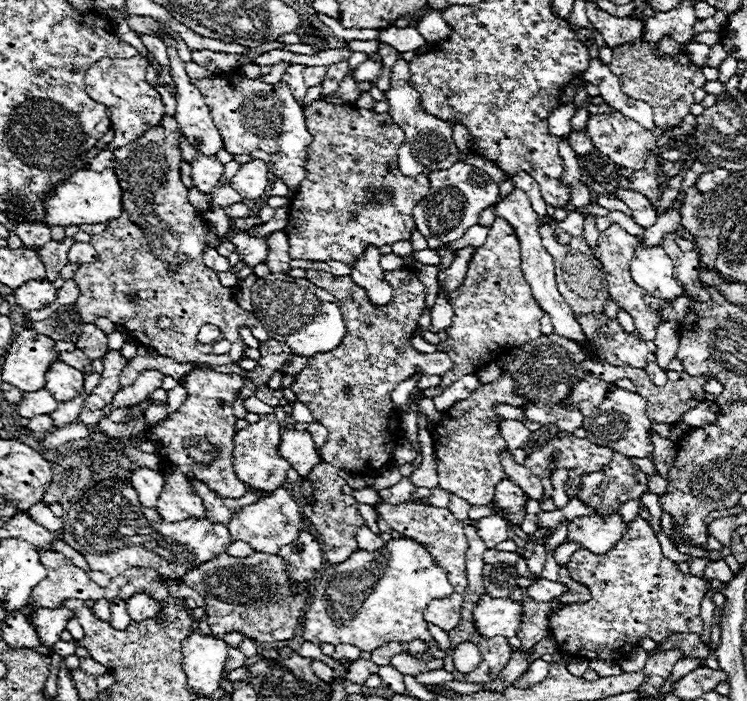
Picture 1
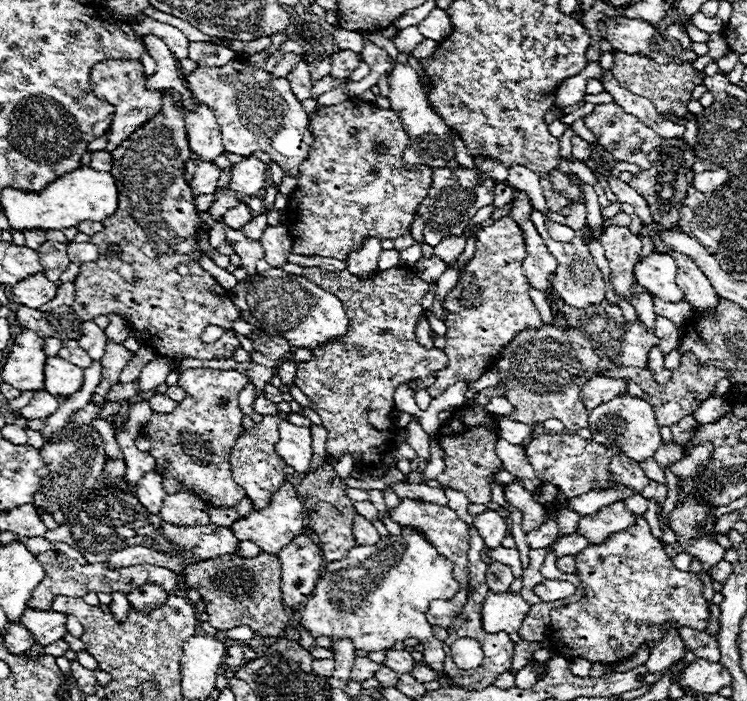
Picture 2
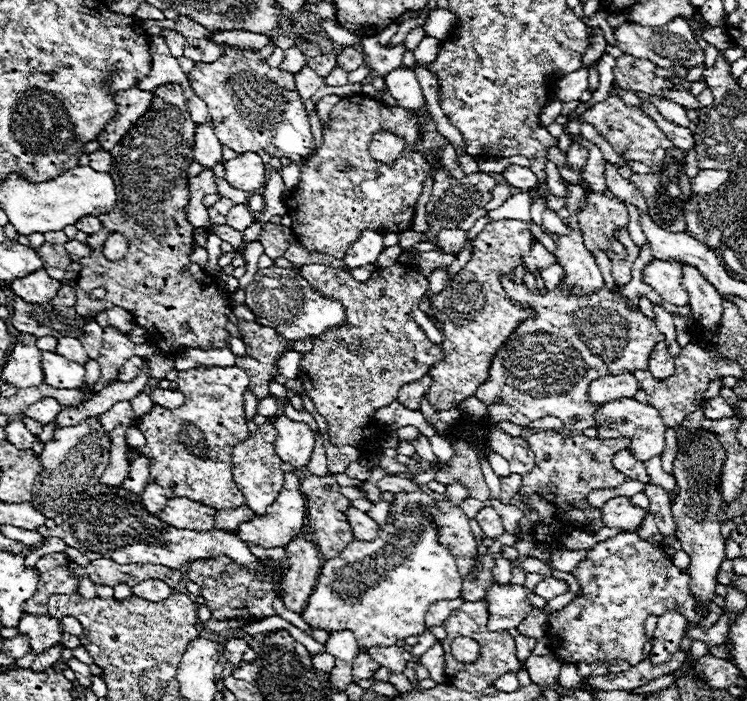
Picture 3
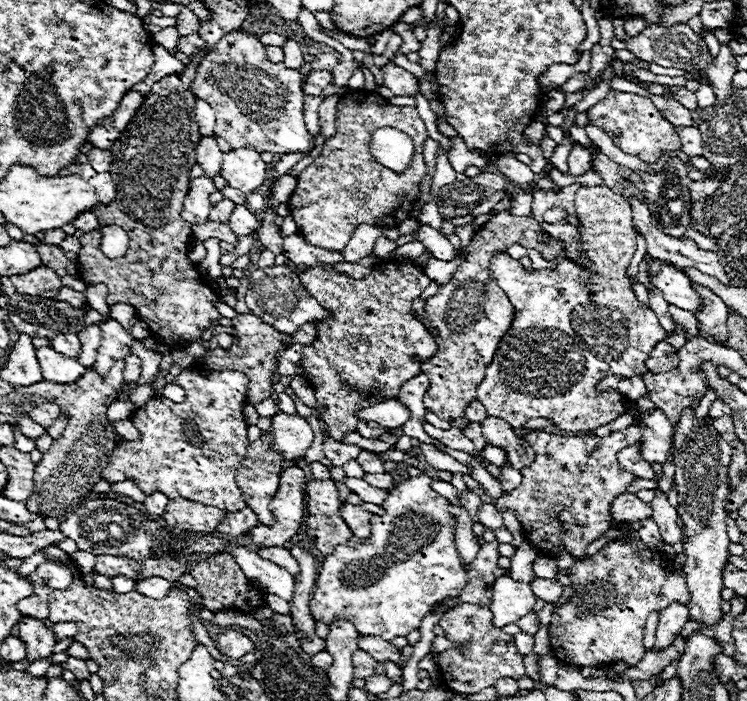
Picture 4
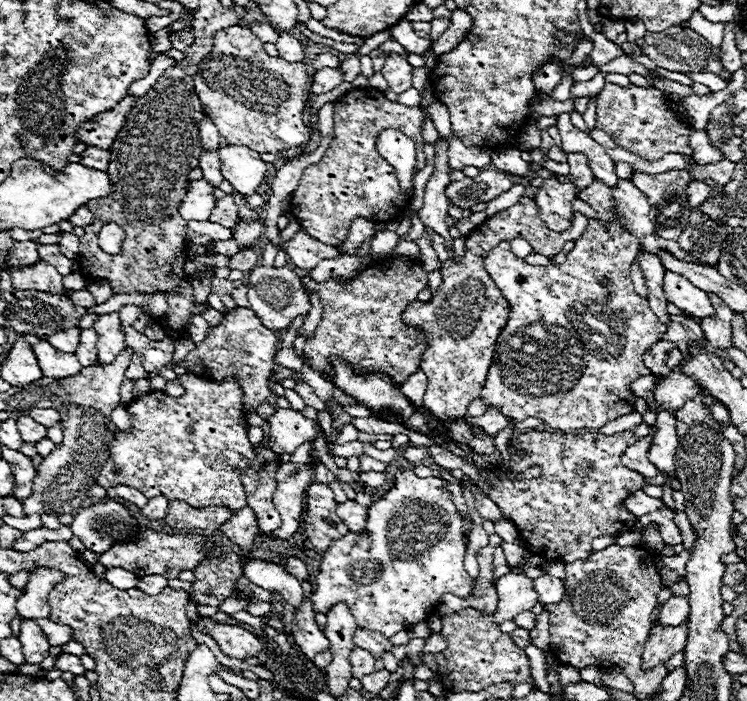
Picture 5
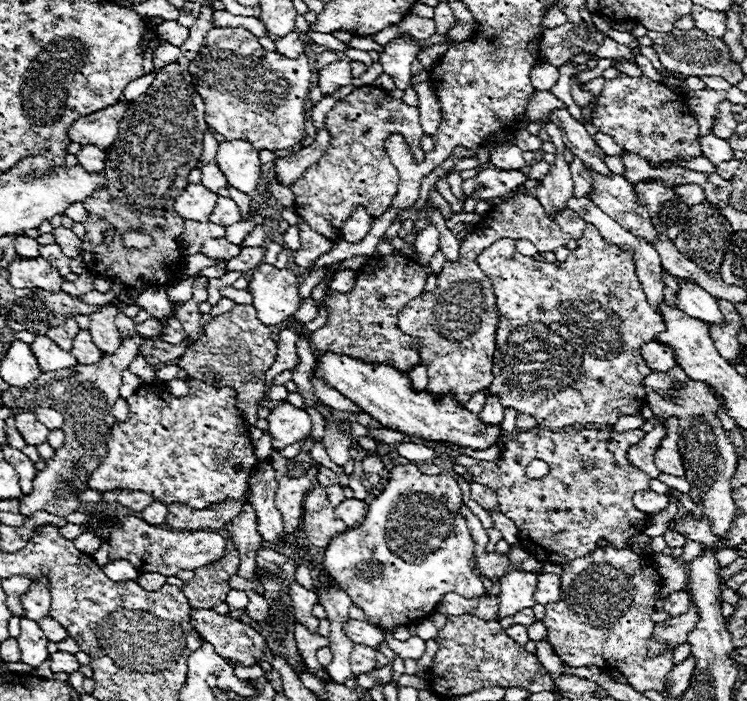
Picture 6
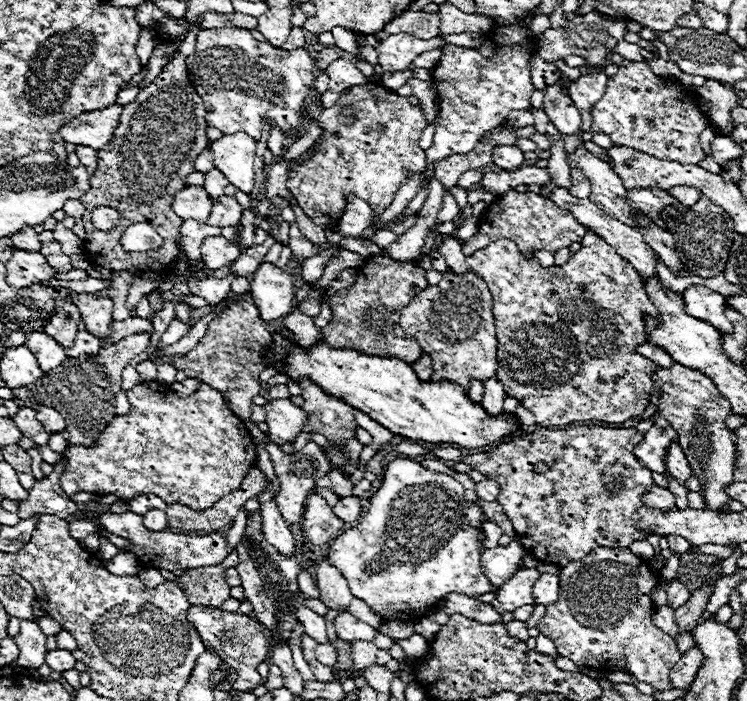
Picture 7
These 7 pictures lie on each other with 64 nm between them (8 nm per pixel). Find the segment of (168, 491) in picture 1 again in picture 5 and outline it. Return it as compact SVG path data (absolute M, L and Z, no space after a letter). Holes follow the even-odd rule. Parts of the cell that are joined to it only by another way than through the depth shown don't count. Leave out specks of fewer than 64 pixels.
M174 500L168 504L168 512L164 522L176 530L198 530L198 532L214 532L224 520L228 520L228 508L192 508L182 500Z

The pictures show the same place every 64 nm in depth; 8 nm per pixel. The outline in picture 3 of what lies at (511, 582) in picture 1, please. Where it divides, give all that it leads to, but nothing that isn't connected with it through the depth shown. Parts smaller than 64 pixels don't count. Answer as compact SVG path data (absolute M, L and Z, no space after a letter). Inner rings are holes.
M496 558L496 566L492 568L494 584L510 584L512 580L512 564L504 558Z

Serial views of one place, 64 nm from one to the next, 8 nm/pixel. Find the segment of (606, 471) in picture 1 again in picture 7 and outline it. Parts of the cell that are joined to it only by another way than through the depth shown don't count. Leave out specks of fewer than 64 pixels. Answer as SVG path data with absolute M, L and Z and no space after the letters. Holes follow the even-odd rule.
M654 414L654 426L650 428L650 432L644 434L644 440L638 444L638 448L634 448L634 456L638 458L638 462L652 470L652 472L666 472L664 468L664 452L668 448L670 442L674 442L676 432L674 428L668 424L668 420L660 418L658 414Z

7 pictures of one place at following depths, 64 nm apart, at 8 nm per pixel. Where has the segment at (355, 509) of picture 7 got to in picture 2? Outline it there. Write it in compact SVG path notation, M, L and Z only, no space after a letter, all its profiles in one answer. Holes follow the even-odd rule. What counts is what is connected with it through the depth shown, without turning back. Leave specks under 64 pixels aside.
M356 514L354 518L354 538L360 546L372 546L380 542L380 534L376 532L376 528L368 520L364 520L360 514Z

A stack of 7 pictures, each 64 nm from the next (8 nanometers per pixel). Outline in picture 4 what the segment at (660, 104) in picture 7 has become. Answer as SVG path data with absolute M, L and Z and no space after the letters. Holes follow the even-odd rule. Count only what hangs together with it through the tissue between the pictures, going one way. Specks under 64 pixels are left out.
M610 90L604 100L600 100L596 106L592 106L586 112L586 116L594 126L602 128L622 152L630 156L638 156L648 164L654 164L662 152L680 150L682 146L678 136L672 132L672 124L666 118L662 118L662 114L656 110L656 106L648 98L642 98L636 94Z

